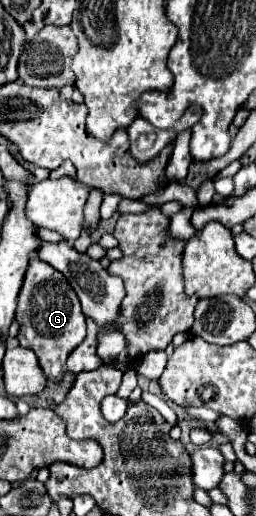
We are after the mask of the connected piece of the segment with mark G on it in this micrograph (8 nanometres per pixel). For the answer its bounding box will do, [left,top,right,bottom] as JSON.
[16,258,86,382]

